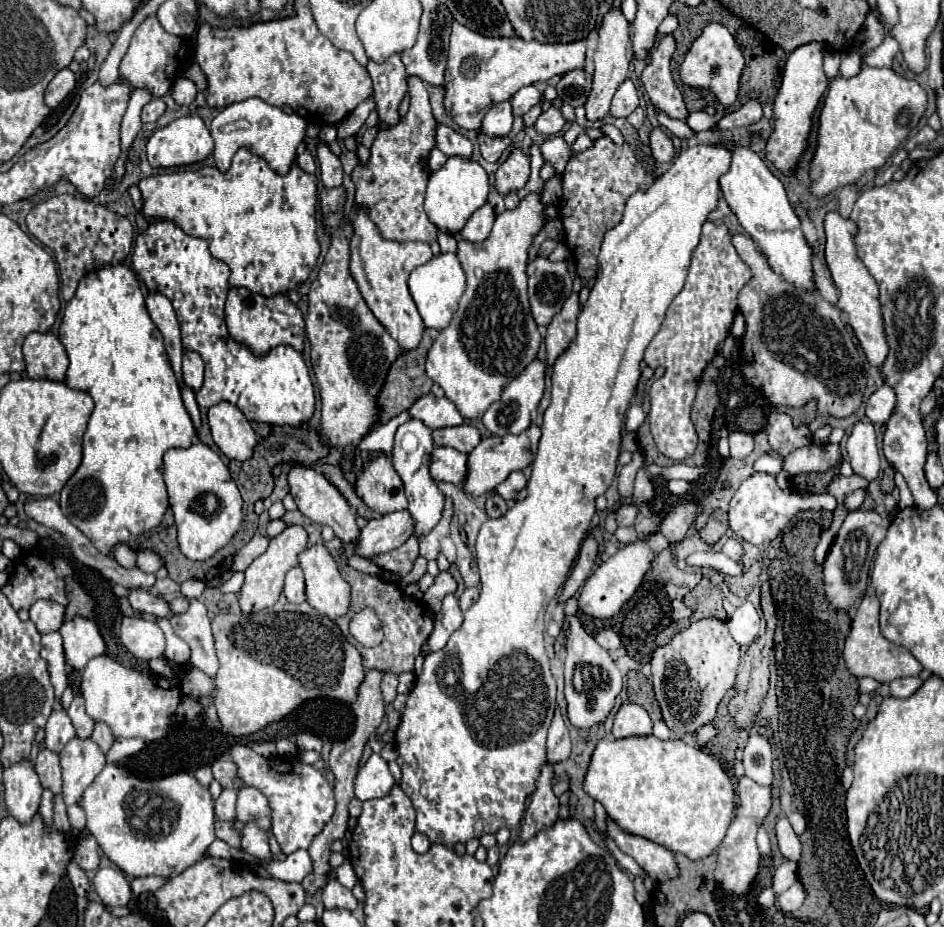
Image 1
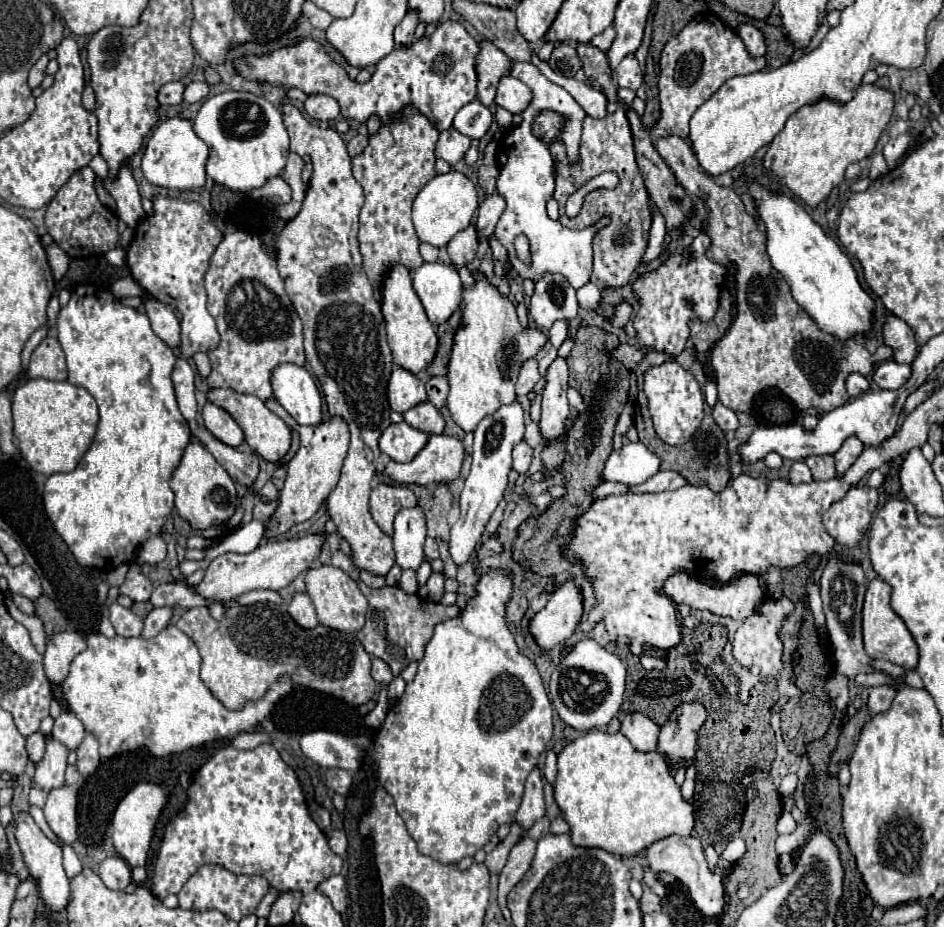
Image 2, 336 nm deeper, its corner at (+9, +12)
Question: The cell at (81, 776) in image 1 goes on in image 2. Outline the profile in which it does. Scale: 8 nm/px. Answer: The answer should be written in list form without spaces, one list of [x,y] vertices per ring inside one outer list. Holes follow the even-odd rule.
[[[69,785],[51,789],[43,811],[53,833],[71,845],[77,839],[77,791]]]

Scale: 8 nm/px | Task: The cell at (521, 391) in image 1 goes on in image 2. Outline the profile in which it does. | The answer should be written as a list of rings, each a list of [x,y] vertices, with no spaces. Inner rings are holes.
[[[519,401],[501,405],[493,415],[487,415],[477,425],[473,453],[471,453],[473,457],[471,473],[465,479],[465,487],[459,499],[461,515],[459,521],[451,527],[451,539],[449,539],[449,551],[457,565],[471,559],[471,555],[475,553],[481,541],[487,521],[491,519],[493,511],[503,499],[503,491],[507,487],[507,473],[511,469],[511,451],[519,441],[523,441],[523,433],[525,433],[525,421],[523,421],[523,407],[519,405]]]

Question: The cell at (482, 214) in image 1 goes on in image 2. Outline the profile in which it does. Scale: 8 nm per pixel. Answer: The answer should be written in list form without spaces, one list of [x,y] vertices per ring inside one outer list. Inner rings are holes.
[[[469,225],[447,243],[447,251],[453,261],[453,267],[461,267],[461,265],[467,265],[469,261],[473,261],[473,257],[477,253],[477,241],[479,239],[475,233],[475,225]]]

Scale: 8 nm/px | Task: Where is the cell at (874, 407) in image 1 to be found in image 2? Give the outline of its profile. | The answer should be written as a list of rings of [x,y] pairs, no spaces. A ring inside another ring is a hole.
[[[895,361],[881,363],[873,373],[873,383],[879,389],[899,389],[911,375],[911,365],[901,365]]]

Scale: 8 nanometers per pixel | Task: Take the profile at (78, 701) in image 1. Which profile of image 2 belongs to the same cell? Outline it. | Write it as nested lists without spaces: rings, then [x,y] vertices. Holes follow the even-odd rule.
[[[63,711],[55,719],[55,727],[51,735],[61,743],[65,743],[69,749],[77,749],[85,737],[85,729],[83,729],[83,723],[75,717],[75,713]]]

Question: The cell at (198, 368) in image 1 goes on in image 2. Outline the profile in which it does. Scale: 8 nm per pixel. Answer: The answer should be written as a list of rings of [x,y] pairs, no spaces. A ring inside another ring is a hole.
[[[147,301],[145,303],[145,311],[147,311],[149,319],[151,319],[155,335],[159,339],[163,339],[171,349],[179,347],[181,327],[179,327],[177,315],[169,307],[165,307],[163,303],[159,303],[159,301]]]

